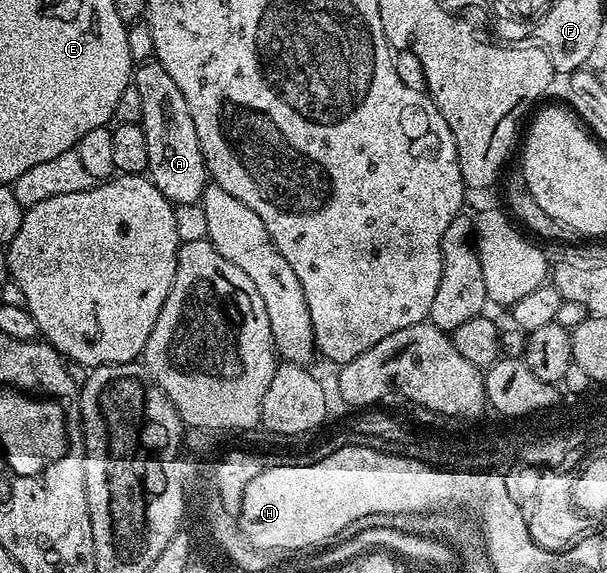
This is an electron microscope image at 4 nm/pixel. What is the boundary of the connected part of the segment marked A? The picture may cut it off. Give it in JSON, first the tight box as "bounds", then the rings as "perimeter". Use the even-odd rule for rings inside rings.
{"bounds":[131,60,210,207],"perimeter":[[[155,60],[141,62],[135,67],[131,85],[136,86],[142,96],[142,120],[139,124],[146,132],[146,153],[150,155],[147,177],[152,179],[158,192],[177,207],[199,203],[204,189],[210,184],[210,175],[186,96],[182,96],[178,84],[174,84],[170,72]]]}

